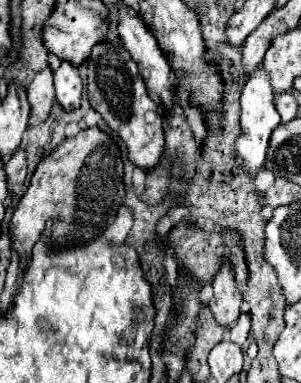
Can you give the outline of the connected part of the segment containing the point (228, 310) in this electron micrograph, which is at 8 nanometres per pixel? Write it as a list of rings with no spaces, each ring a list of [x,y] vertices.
[[[223,264],[213,280],[213,298],[209,302],[215,322],[219,322],[219,326],[231,328],[241,314],[241,302],[243,296],[235,286],[233,270],[229,264]]]

